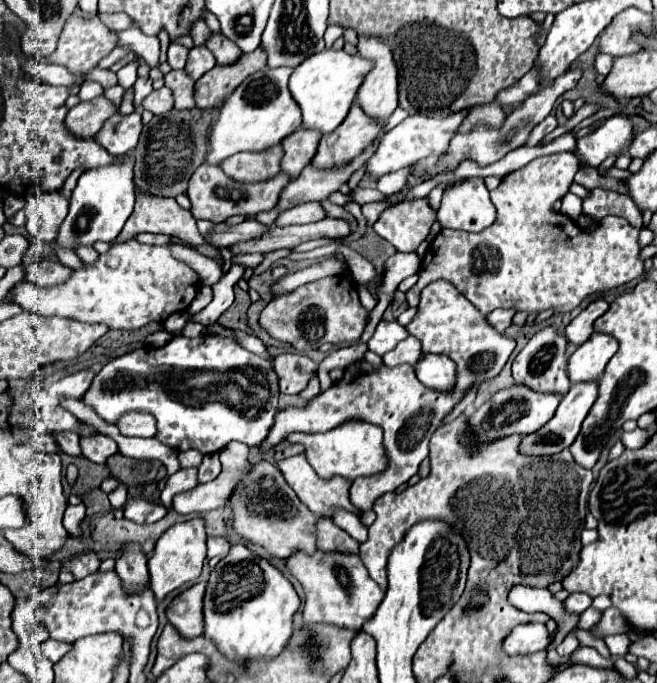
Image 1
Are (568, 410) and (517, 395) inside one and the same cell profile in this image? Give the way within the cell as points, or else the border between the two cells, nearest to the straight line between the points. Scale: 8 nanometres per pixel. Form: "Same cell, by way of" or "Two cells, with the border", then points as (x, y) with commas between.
Two cells, with the border (522, 436), (535, 433), (535, 431), (539, 431), (541, 427), (544, 427), (555, 416), (557, 407), (562, 401), (562, 396)

